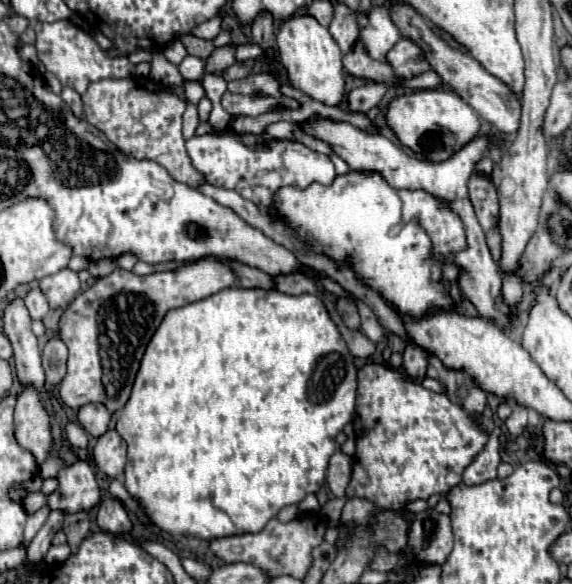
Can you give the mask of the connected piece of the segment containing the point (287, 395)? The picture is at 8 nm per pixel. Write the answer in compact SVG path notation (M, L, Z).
M223 289L211 297L189 303L181 309L173 309L161 321L143 355L143 369L139 369L133 383L133 393L117 419L117 433L127 441L127 465L125 465L125 487L129 495L139 503L141 511L159 529L171 535L199 537L213 541L217 537L231 537L241 533L259 533L279 509L305 499L305 495L319 491L325 481L329 457L335 451L335 437L343 425L351 421L355 413L355 391L357 391L357 369L353 357L331 321L325 305L315 295L285 295L279 291L265 289Z

